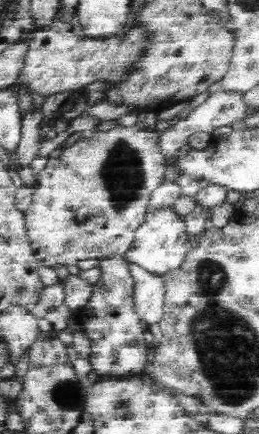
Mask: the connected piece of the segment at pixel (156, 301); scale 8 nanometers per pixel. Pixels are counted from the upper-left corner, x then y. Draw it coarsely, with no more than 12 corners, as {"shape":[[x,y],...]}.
{"shape":[[134,264],[136,313],[149,327],[164,316],[162,277]]}

